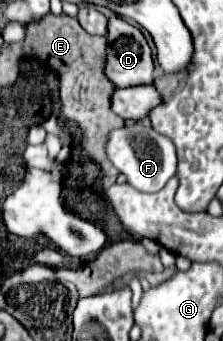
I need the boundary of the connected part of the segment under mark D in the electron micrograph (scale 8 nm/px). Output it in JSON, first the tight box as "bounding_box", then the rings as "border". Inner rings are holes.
{"bounding_box":[106,16,154,86],"border":[[[112,16],[108,20],[108,56],[106,56],[106,76],[118,86],[148,86],[154,84],[154,60],[152,60],[152,50],[144,38],[144,34],[124,22],[118,16]]]}

